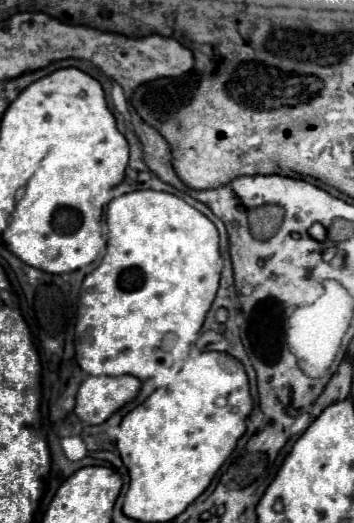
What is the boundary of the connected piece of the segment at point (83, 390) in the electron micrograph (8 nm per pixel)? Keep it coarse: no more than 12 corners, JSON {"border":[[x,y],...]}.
{"border":[[88,376],[76,416],[102,424],[140,392],[136,376]]}

